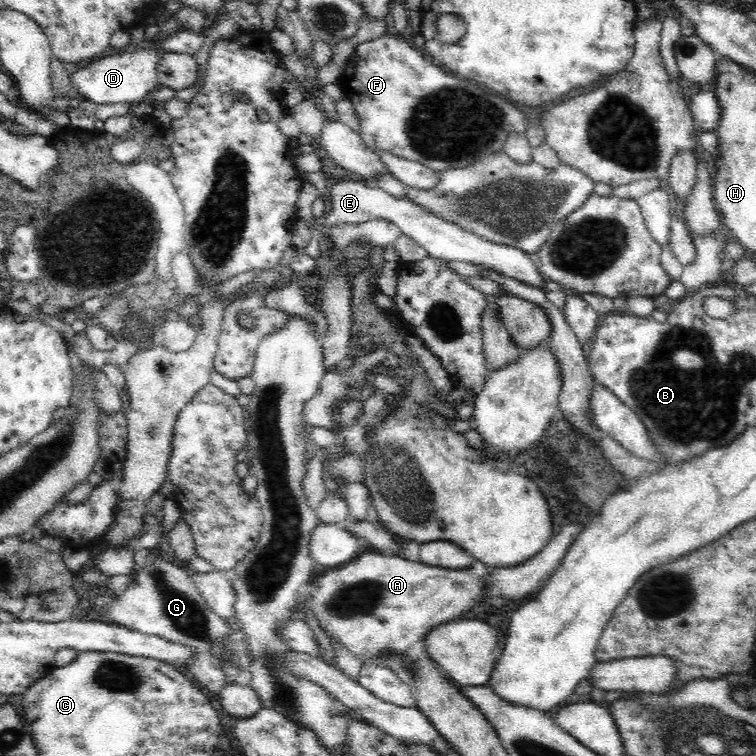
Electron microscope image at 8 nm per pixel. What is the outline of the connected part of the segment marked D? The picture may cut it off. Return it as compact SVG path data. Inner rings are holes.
M180 29L160 42L155 40L150 45L140 45L133 52L125 50L123 53L114 52L108 56L104 55L99 60L92 61L88 66L71 74L72 84L74 84L74 88L78 90L79 94L83 94L84 100L96 104L139 102L144 100L148 93L160 86L157 68L160 66L160 60L166 52L190 52L193 55L198 52L198 48L202 46L203 42L203 33L194 34L190 30Z

